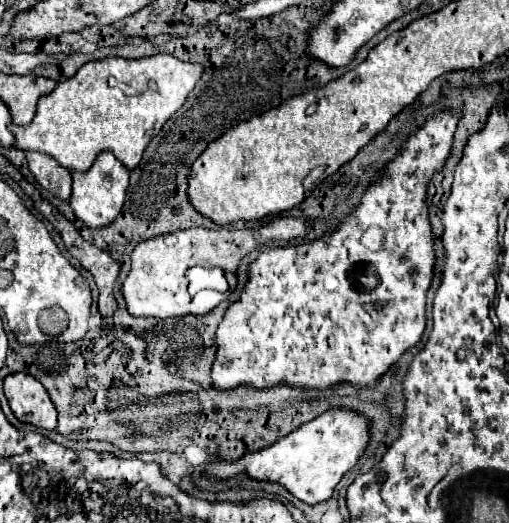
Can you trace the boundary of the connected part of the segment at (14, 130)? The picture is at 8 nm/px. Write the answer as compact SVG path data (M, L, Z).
M157 54L137 60L105 58L105 60L87 62L77 70L73 78L59 82L51 94L39 100L37 114L29 126L11 124L9 130L15 136L15 146L19 150L49 154L69 172L87 172L101 152L113 152L115 158L121 164L125 164L127 170L135 170L151 138L159 134L159 130L171 118L171 114L175 114L185 104L187 96L193 92L193 88L205 74L203 68L205 66L177 60L171 54Z

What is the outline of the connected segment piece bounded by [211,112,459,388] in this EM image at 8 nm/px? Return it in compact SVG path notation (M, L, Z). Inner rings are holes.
M441 112L433 118L429 118L425 122L425 126L407 140L407 144L403 146L403 152L385 168L385 172L381 176L375 178L373 186L363 194L359 208L349 214L343 224L329 236L323 236L317 242L311 244L299 244L299 246L287 246L287 248L273 248L273 250L265 250L261 252L261 256L249 266L249 284L247 290L241 294L241 298L237 302L233 302L229 306L229 310L223 316L223 322L219 324L217 330L217 338L215 342L219 344L217 350L217 358L213 362L213 386L215 388L235 388L239 384L249 384L255 388L267 388L267 386L275 386L279 382L295 386L295 388L325 388L337 382L351 382L351 384L359 384L359 386L373 386L377 382L377 378L381 374L387 372L387 368L391 364L395 364L405 350L409 350L411 346L415 346L425 330L425 294L427 288L431 284L431 276L433 276L433 264L435 264L435 254L433 254L433 236L431 236L431 226L429 226L429 218L427 218L427 204L425 204L425 188L429 178L441 170L451 144L453 144L453 132L459 120L459 112ZM371 228L379 228L381 240L375 246L369 246L369 242L365 240L365 234L371 232Z

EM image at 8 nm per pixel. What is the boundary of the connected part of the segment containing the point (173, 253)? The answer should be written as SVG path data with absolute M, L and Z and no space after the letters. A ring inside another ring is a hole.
M175 232L169 236L157 236L141 242L131 254L131 272L121 286L121 294L127 302L127 310L131 316L153 316L153 318L173 318L177 314L179 304L187 310L187 300L183 300L183 292L187 288L185 274L193 264L193 244L187 244L187 232Z

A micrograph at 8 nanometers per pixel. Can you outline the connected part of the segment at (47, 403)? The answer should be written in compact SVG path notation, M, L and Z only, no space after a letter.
M17 372L5 378L5 396L13 414L43 430L57 428L57 410L43 384L29 374Z

